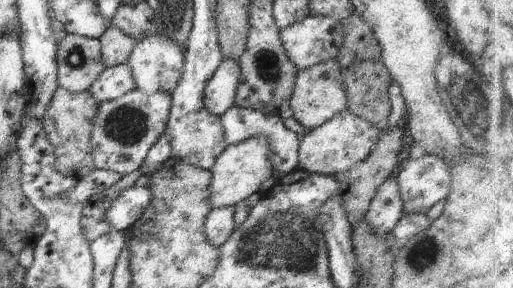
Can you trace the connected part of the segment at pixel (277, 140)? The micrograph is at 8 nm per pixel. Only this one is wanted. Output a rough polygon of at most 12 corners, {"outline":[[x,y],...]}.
{"outline":[[236,105],[220,117],[227,145],[262,134],[276,175],[298,169],[299,135]]}

